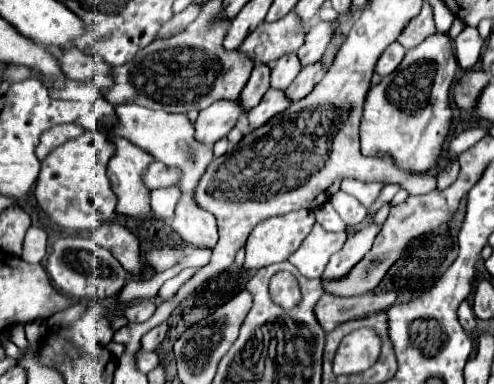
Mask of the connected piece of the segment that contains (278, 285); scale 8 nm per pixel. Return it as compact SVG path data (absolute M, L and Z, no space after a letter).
M281 271L281 273L277 273L271 279L269 291L271 291L273 301L277 305L285 307L285 309L291 309L293 305L299 305L299 285L297 285L297 279L291 273L287 273L287 271Z

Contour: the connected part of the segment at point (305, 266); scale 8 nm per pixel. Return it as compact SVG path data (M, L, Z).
M315 225L313 231L301 243L301 247L289 257L289 261L299 269L301 275L309 279L321 277L325 265L329 263L329 257L341 247L343 243L335 243L335 233L329 233L323 227Z

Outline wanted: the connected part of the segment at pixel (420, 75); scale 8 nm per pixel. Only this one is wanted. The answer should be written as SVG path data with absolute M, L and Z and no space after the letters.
M435 33L417 49L407 51L401 65L379 85L373 85L365 97L359 129L361 153L365 157L391 157L397 167L413 173L437 169L453 121L449 89L457 67L453 43L443 33Z

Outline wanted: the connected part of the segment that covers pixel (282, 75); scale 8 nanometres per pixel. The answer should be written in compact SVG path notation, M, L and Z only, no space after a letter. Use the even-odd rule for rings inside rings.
M295 53L279 57L279 61L271 65L271 89L285 91L299 71L301 71L301 63L297 61Z

